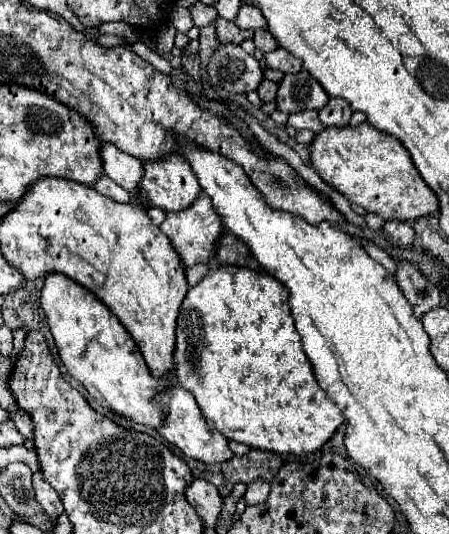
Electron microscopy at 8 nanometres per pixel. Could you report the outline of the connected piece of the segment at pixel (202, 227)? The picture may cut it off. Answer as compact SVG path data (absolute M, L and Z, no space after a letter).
M201 192L195 200L195 204L187 206L181 212L169 212L161 224L161 230L169 236L171 244L175 246L175 250L179 252L185 268L191 268L199 262L209 262L213 256L213 248L215 242L219 240L219 236L223 234L223 222L217 216L217 212L211 206L211 200L205 192Z

